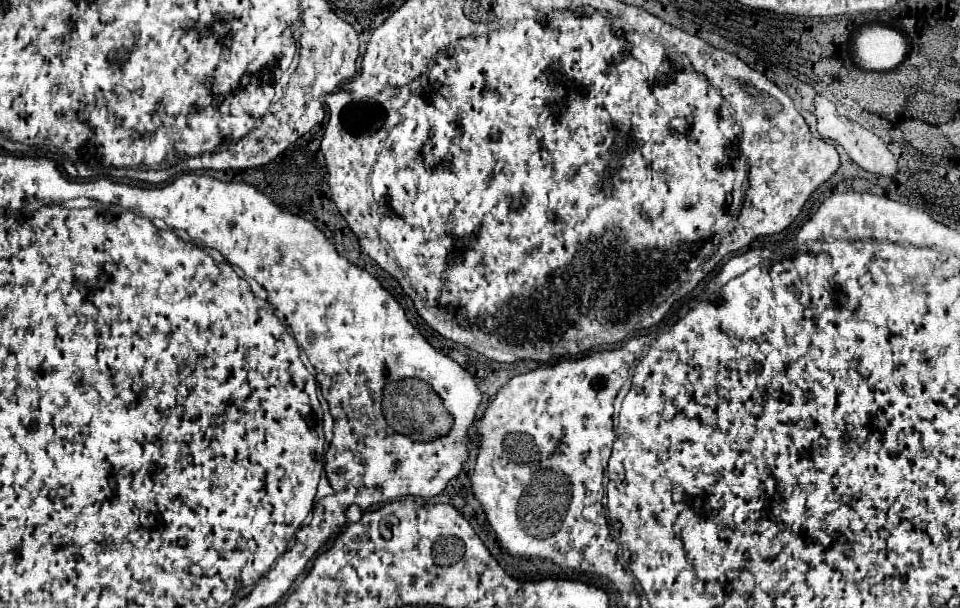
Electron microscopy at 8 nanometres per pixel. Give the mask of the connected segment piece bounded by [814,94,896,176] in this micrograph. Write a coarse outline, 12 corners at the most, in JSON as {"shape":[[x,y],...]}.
{"shape":[[818,94],[818,134],[844,146],[866,172],[896,174],[886,144]]}

